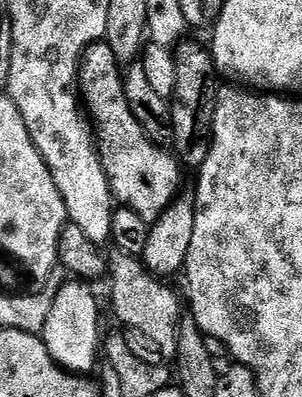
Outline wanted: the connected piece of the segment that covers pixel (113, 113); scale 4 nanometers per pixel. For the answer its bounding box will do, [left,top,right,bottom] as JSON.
[78,43,182,225]

